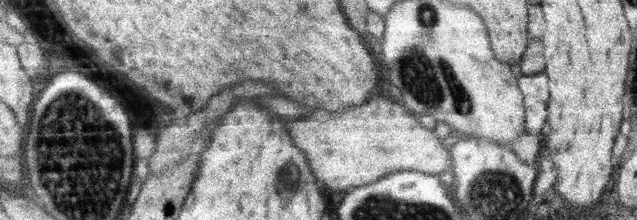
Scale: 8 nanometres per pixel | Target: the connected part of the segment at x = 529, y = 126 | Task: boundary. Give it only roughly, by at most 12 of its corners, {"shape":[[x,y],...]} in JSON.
{"shape":[[522,75],[526,133],[548,130],[549,75]]}

